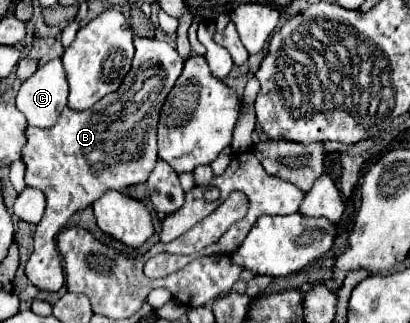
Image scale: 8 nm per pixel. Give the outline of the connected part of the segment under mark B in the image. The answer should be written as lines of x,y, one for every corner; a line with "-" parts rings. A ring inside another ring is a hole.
134,37
136,55
132,69
118,91
106,95
94,109
74,111
64,107
60,119
50,129
28,127
22,161
26,165
26,185
42,189
46,195
46,213
36,226
34,253
26,263
28,279
42,291
60,291
64,283
62,257
56,247
56,235
76,211
90,207
110,189
124,189
146,183
158,161
156,125
162,103
182,73
184,61
166,41

